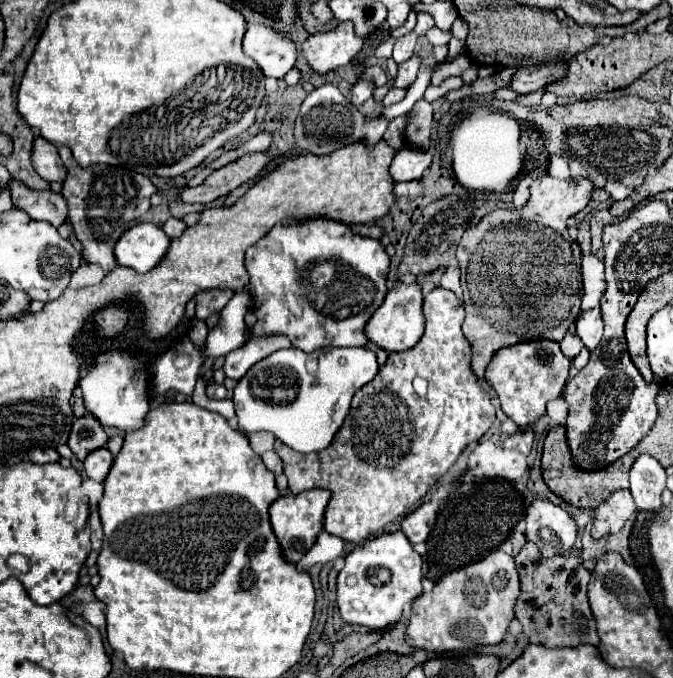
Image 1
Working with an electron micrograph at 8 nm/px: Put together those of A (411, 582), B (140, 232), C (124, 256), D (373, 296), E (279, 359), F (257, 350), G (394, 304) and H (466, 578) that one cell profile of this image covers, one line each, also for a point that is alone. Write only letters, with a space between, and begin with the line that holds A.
A
B C
D
E
F
G
H

